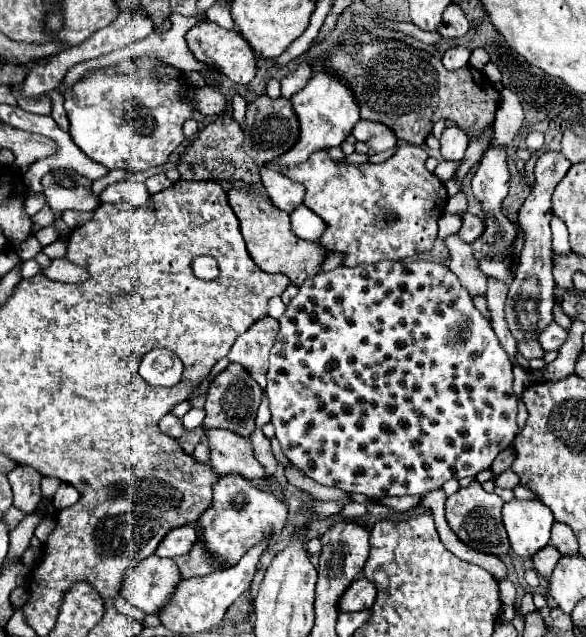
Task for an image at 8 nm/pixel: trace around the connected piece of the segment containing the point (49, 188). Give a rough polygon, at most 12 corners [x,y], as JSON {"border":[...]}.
{"border":[[53,169],[41,185],[55,213],[93,211],[91,179]]}

